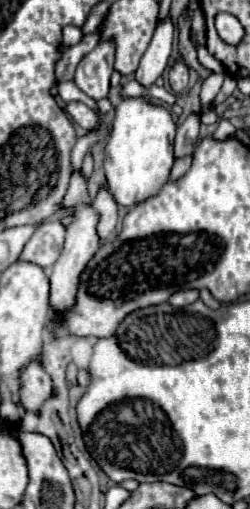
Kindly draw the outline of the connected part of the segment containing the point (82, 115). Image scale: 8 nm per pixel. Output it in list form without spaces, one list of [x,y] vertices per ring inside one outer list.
[[[68,103],[66,111],[68,111],[68,113],[72,115],[72,119],[74,119],[80,127],[84,127],[86,131],[94,129],[94,125],[98,123],[98,115],[96,115],[96,111],[90,109],[90,107],[84,105],[84,103]]]

